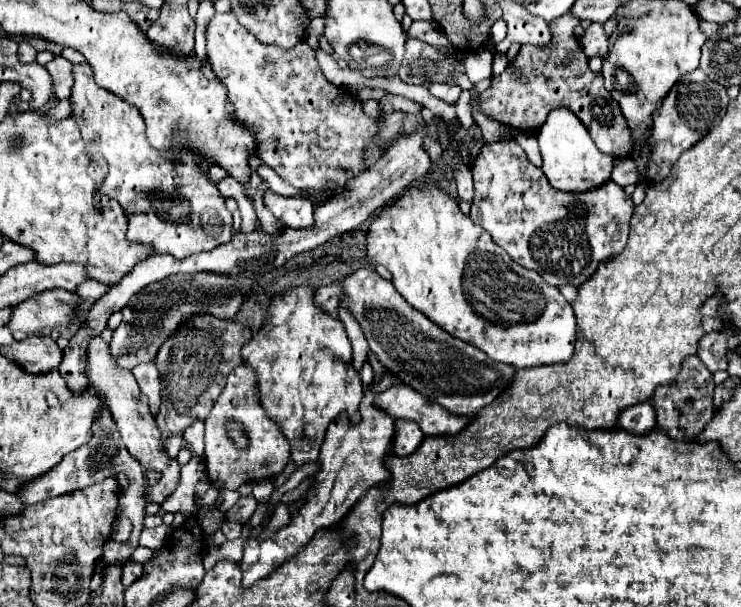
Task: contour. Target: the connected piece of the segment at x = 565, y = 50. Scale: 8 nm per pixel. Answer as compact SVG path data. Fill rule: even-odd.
M566 13L550 25L554 39L546 47L520 47L516 55L516 65L522 71L522 79L516 79L510 73L510 69L506 69L498 77L492 77L492 87L480 93L482 111L492 119L518 129L538 129L554 107L566 105L588 127L588 133L592 135L596 147L602 153L628 157L632 153L630 129L624 123L618 103L606 91L602 75L592 73L588 67L588 59L584 57L584 53L580 53L580 45L574 37L574 27L578 25L576 19L570 13Z

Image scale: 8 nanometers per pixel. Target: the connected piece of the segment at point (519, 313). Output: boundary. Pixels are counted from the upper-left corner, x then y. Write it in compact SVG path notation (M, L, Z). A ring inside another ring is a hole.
M436 185L412 187L394 203L380 207L372 215L366 233L366 261L390 269L394 275L392 283L414 309L424 313L450 335L478 345L494 361L526 369L566 363L574 353L576 317L560 289L550 287L536 271L516 265L484 229L474 225L470 217L460 211L458 201Z

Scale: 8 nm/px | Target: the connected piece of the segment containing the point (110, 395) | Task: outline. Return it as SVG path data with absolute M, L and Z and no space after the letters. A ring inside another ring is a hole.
M100 335L94 337L88 343L86 377L94 385L96 393L106 401L106 405L108 405L108 409L112 413L112 419L114 419L114 423L118 427L118 433L120 433L126 449L130 451L130 455L142 465L144 473L146 471L160 473L160 481L156 481L154 485L148 485L146 493L144 493L144 499L146 499L146 503L162 503L176 489L176 485L178 485L180 480L181 466L176 459L172 459L162 449L162 443L158 439L158 427L156 427L154 416L150 413L148 405L138 401L140 389L138 389L138 383L136 383L134 375L128 369L122 369L116 363L116 359L110 353L110 345Z

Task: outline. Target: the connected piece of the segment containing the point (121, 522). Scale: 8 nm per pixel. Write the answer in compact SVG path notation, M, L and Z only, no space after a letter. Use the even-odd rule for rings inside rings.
M118 517L118 521L116 521L116 541L126 543L130 533L132 533L132 523L128 521L128 517Z

